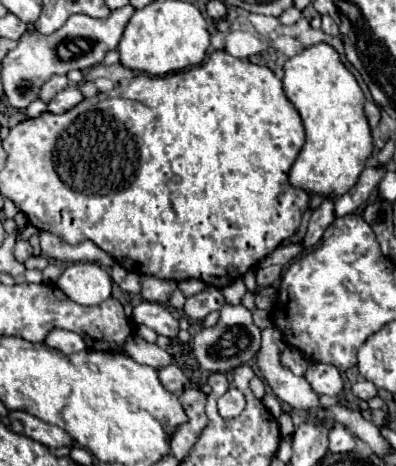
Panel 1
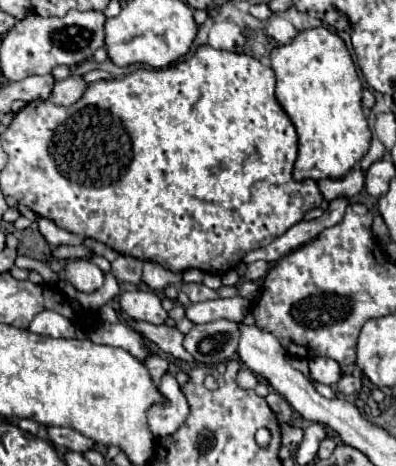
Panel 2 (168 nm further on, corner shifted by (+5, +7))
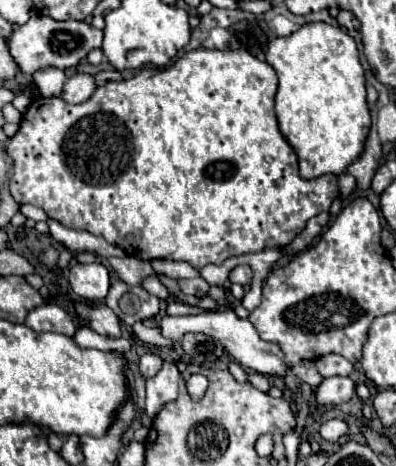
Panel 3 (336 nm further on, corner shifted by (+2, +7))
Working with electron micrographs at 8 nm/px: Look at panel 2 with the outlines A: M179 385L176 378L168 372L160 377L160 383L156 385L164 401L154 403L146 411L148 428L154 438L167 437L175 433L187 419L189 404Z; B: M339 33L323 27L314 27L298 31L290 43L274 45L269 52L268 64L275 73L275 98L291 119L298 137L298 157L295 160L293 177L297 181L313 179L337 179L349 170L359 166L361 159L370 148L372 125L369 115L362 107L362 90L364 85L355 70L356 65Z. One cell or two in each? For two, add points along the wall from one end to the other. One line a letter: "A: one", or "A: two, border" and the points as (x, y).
A: one
B: one

